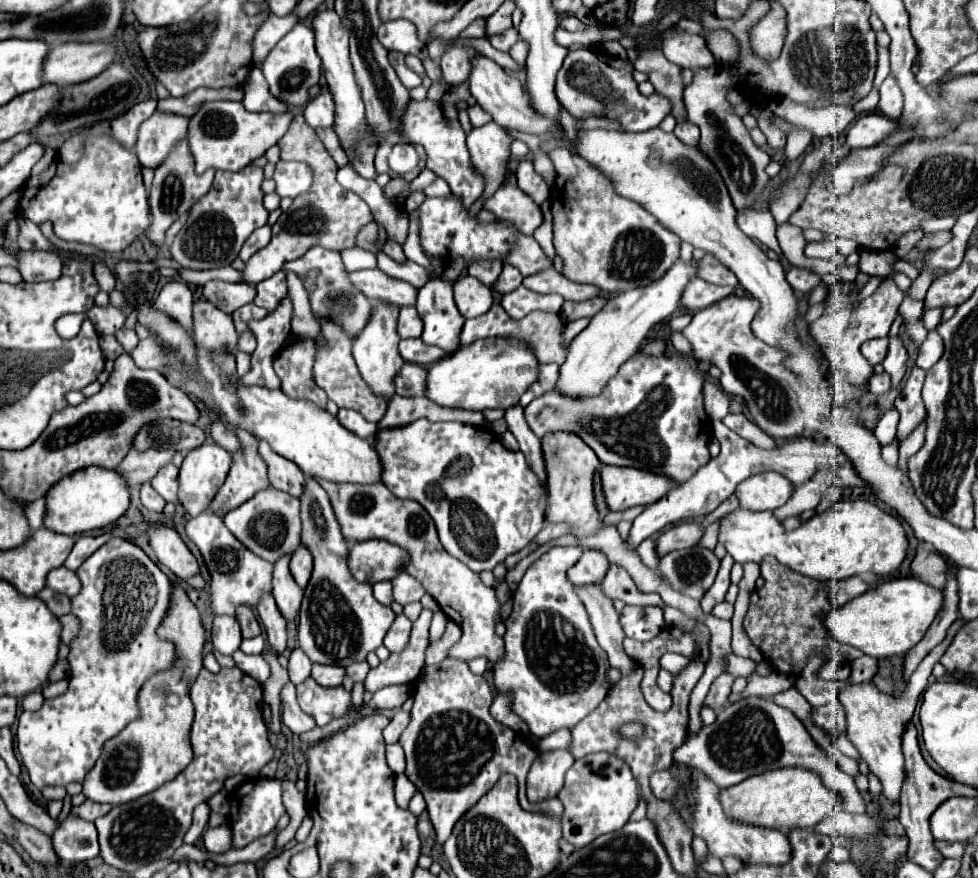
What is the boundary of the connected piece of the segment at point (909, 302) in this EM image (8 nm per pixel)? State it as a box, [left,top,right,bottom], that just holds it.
[899,298,927,348]

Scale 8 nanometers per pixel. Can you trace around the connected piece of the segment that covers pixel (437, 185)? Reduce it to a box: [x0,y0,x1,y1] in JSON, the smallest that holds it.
[425,178,451,196]

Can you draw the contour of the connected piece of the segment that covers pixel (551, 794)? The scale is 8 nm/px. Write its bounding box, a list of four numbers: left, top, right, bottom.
[527,750,573,804]

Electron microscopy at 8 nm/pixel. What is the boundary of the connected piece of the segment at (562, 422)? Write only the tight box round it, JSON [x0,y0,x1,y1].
[525,352,711,482]

